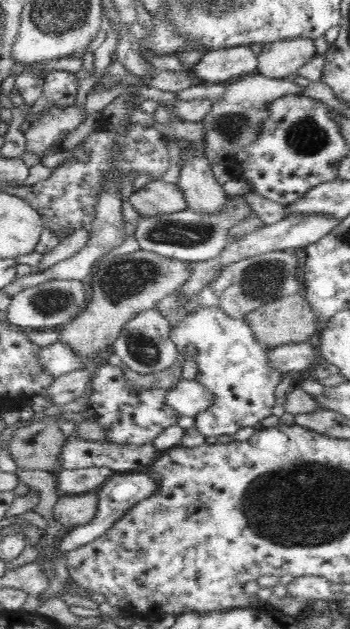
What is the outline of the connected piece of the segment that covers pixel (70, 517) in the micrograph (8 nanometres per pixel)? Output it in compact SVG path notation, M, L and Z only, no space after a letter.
M97 492L59 498L53 508L53 516L69 528L89 523L97 513Z

